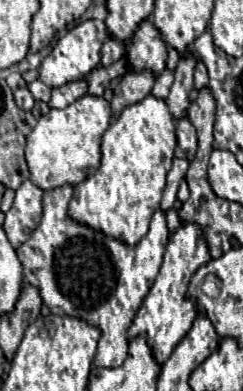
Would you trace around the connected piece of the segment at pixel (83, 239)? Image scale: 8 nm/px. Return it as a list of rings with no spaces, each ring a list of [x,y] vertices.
[[[62,185],[44,193],[40,223],[16,253],[24,265],[24,279],[32,287],[38,287],[44,305],[54,315],[74,315],[102,331],[94,365],[120,367],[128,357],[128,327],[162,265],[170,235],[166,213],[156,209],[148,235],[136,245],[128,245],[74,221],[68,215],[72,189],[72,185]]]

